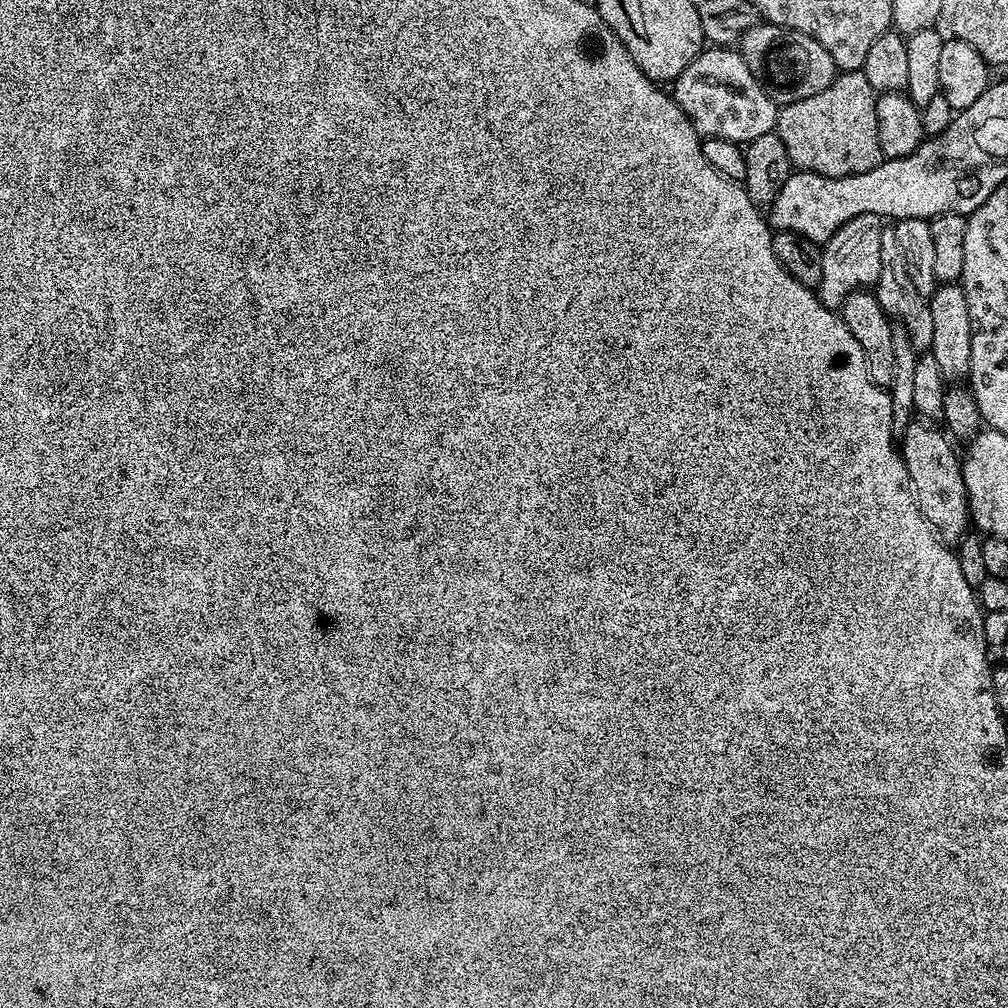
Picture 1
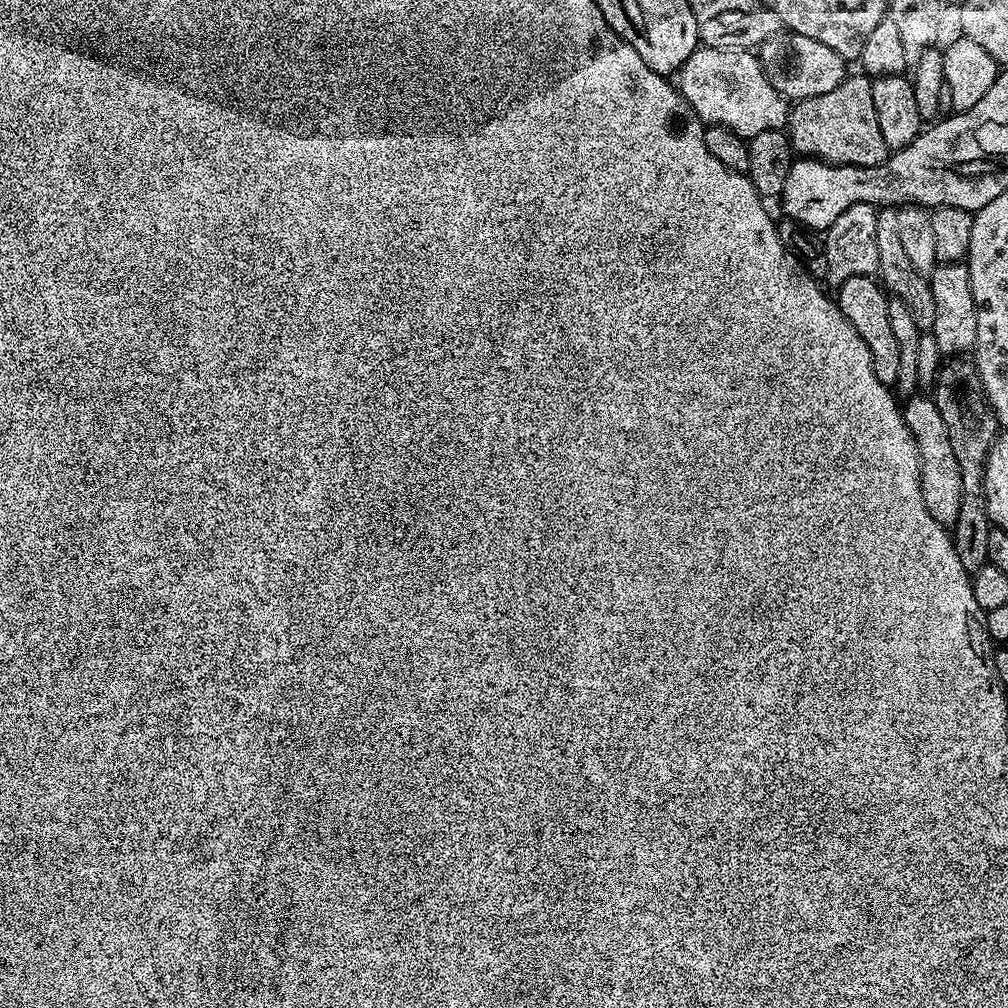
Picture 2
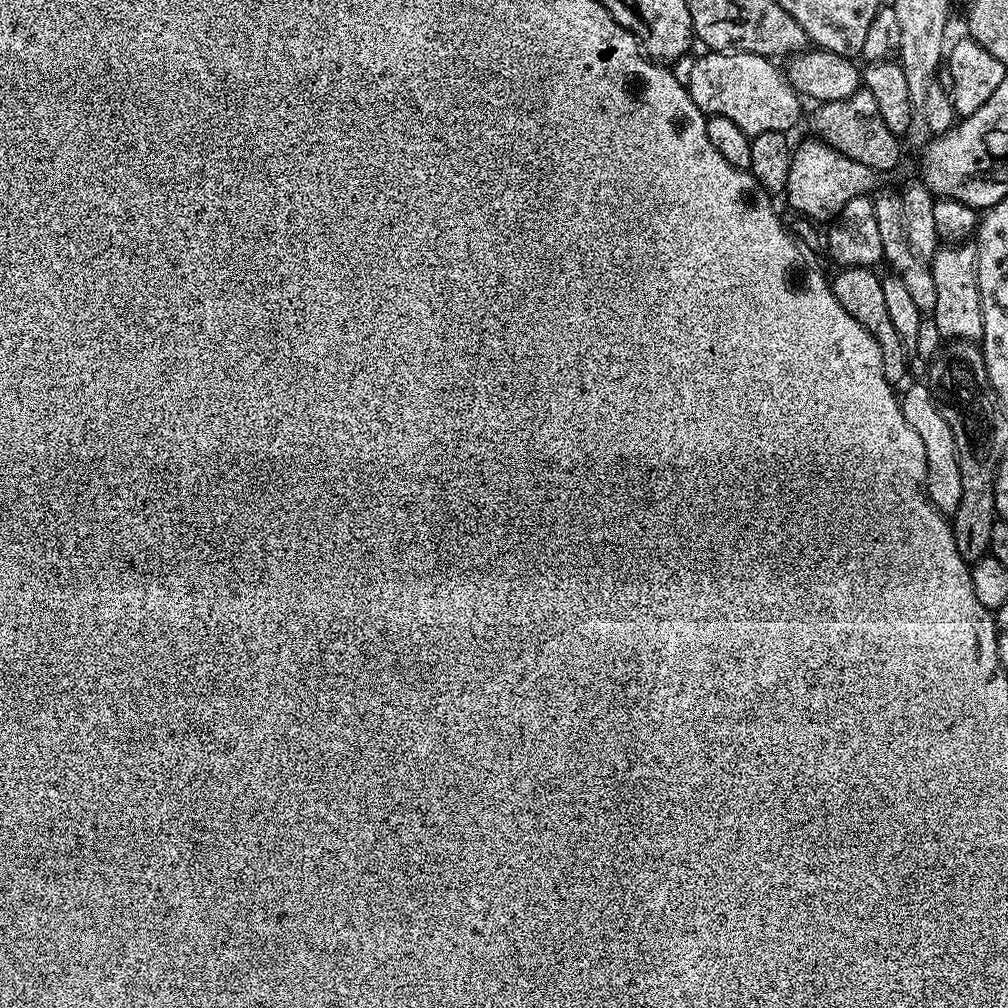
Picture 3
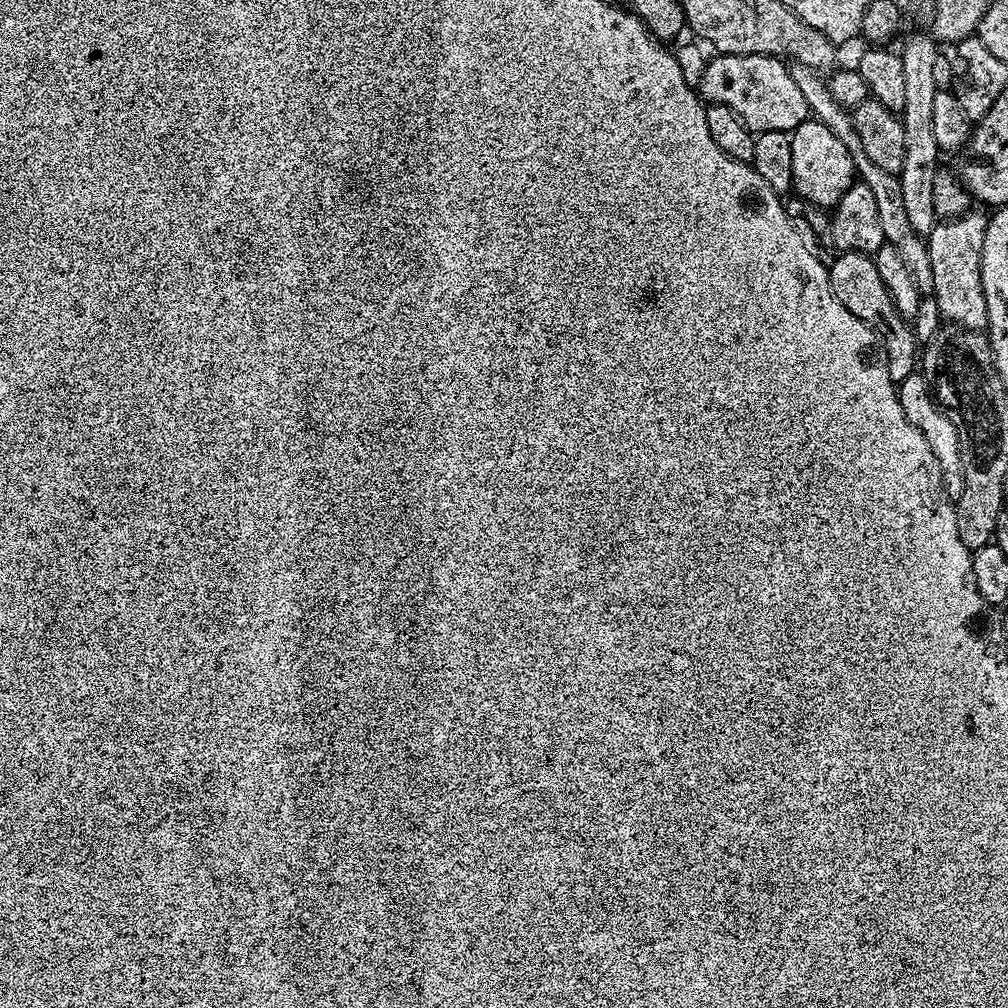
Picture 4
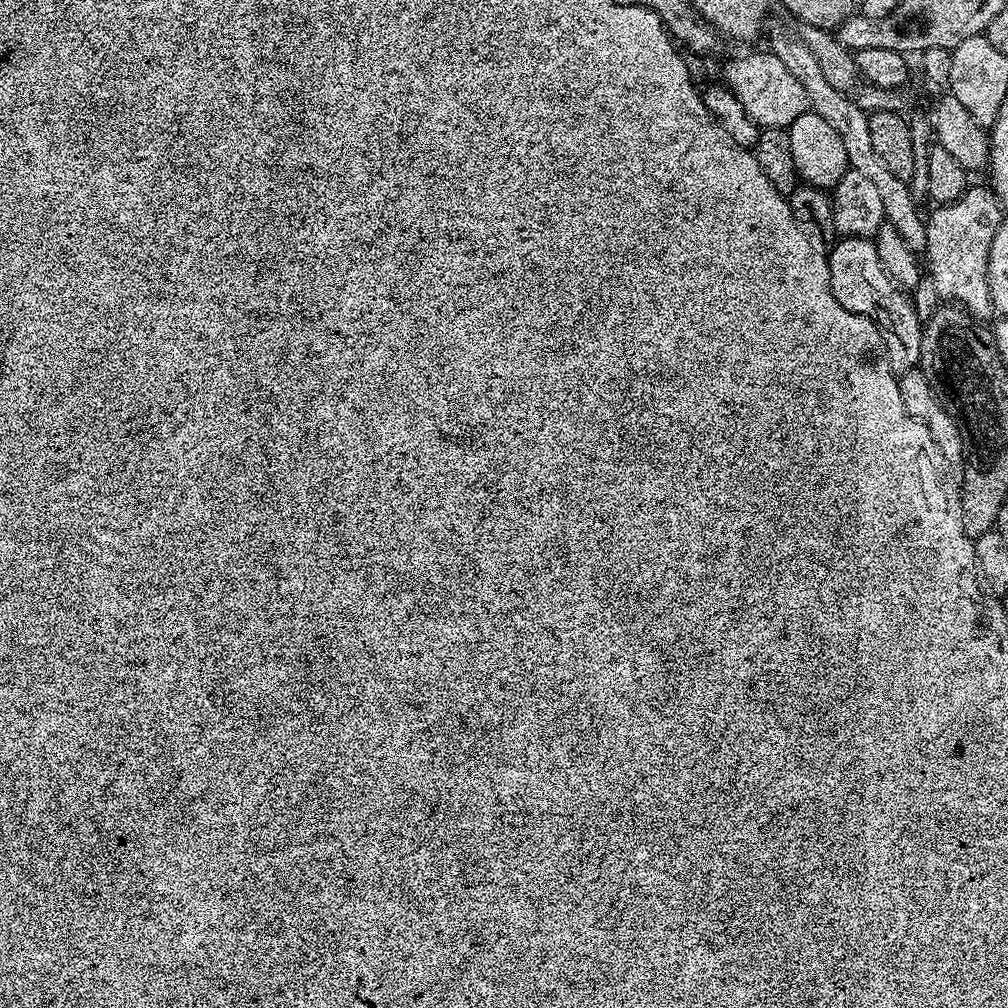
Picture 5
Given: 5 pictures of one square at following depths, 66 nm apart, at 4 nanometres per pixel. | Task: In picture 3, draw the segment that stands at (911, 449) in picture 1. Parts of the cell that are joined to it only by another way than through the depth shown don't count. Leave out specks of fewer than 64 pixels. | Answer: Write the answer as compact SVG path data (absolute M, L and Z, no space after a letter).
M927 383L916 384L900 400L900 408L906 414L906 422L918 430L918 438L922 441L922 454L926 454L926 494L930 494L930 502L942 514L945 520L955 520L958 510L962 510L962 470L958 466L958 454L954 450L954 438L950 434L950 426L944 415L938 410L938 402L934 402L934 394Z

